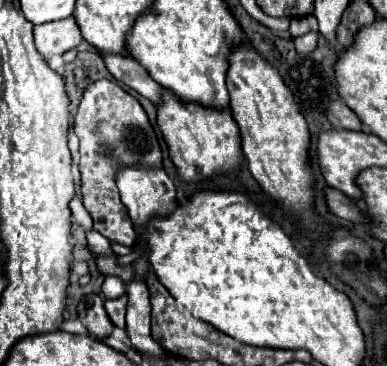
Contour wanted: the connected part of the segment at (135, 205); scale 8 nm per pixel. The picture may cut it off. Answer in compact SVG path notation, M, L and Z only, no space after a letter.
M124 166L116 174L116 184L136 226L146 224L152 214L168 214L176 206L176 186L162 168Z

